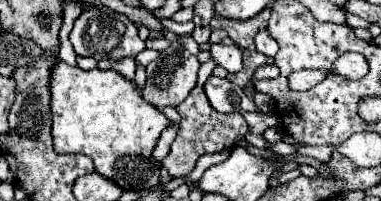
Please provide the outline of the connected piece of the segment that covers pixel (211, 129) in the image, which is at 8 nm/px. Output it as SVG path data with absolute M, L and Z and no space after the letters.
M194 88L176 110L180 114L180 130L176 134L176 140L172 142L170 154L161 163L162 167L174 178L186 176L194 170L196 160L202 154L228 150L228 148L234 146L234 142L238 138L242 138L248 132L248 124L246 124L246 120L242 118L240 112L230 112L230 114L216 112L210 106L202 88Z

